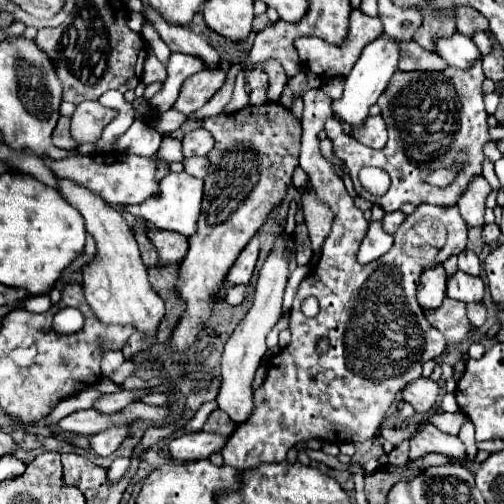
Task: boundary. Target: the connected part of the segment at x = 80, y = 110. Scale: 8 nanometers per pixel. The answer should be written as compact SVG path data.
M83 101L71 117L71 137L77 143L95 143L99 141L105 125L115 117L115 109L103 107L99 101Z

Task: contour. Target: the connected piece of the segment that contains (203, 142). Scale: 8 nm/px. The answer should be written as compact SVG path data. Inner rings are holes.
M203 127L189 131L183 137L183 155L193 157L193 155L207 155L213 147L213 137L207 133Z

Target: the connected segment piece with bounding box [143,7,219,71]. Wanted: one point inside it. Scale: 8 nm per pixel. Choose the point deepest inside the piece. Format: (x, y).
(180, 39)

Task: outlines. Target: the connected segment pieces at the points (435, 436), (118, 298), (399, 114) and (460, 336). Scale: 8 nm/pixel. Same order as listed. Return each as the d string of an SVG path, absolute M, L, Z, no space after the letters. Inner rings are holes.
M423 423L419 427L419 431L415 433L415 437L411 437L409 443L411 443L411 451L409 451L411 459L417 459L417 457L431 453L431 451L437 451L437 453L449 455L453 461L459 461L459 463L467 461L465 459L465 445L461 443L461 439L439 431L431 423Z
M59 177L55 179L61 195L83 215L87 233L91 233L97 243L95 257L91 259L91 263L83 265L83 289L89 307L103 323L129 323L135 325L137 331L155 333L159 321L165 315L165 305L147 281L147 269L141 261L133 229L125 221L123 211L107 205L107 201L95 197L95 193L83 189L81 185L75 185L73 181L63 181Z
M481 59L475 61L471 69L447 67L445 71L397 71L377 101L383 119L389 121L389 141L379 151L373 151L353 141L341 129L341 123L329 117L325 123L327 137L333 141L335 157L345 161L345 165L349 167L357 195L371 203L381 205L385 213L397 211L403 203L455 205L459 195L465 191L469 179L481 173L481 161L485 157L483 143L489 141L487 111L483 105L483 91L481 91L483 79L485 73L481 69ZM459 149L467 149L467 155L471 157L471 161L467 161L467 169L463 169L463 173L459 173L459 177L455 177L455 181L445 189L427 185L423 177L439 169L439 165L451 165ZM365 165L381 167L391 175L391 187L385 195L375 197L361 187L357 173Z
M445 297L439 309L425 309L425 317L445 335L447 345L463 343L473 331L465 305L461 301L451 301L451 297Z

